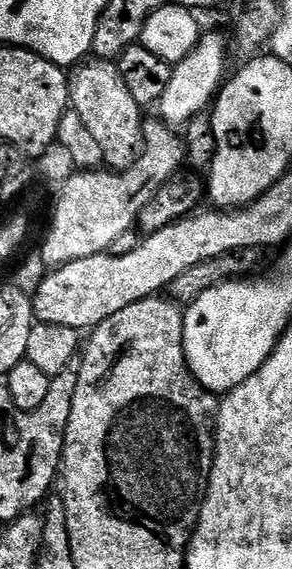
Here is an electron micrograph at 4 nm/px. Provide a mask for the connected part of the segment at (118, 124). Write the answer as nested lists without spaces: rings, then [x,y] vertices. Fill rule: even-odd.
[[[97,56],[84,59],[74,66],[69,73],[69,84],[71,86],[70,108],[85,122],[85,127],[89,127],[89,135],[99,149],[99,157],[104,161],[106,168],[111,171],[122,171],[130,167],[144,146],[143,143],[143,123],[145,120],[144,110],[133,99],[125,79],[121,79],[121,71],[115,61],[106,61]]]

